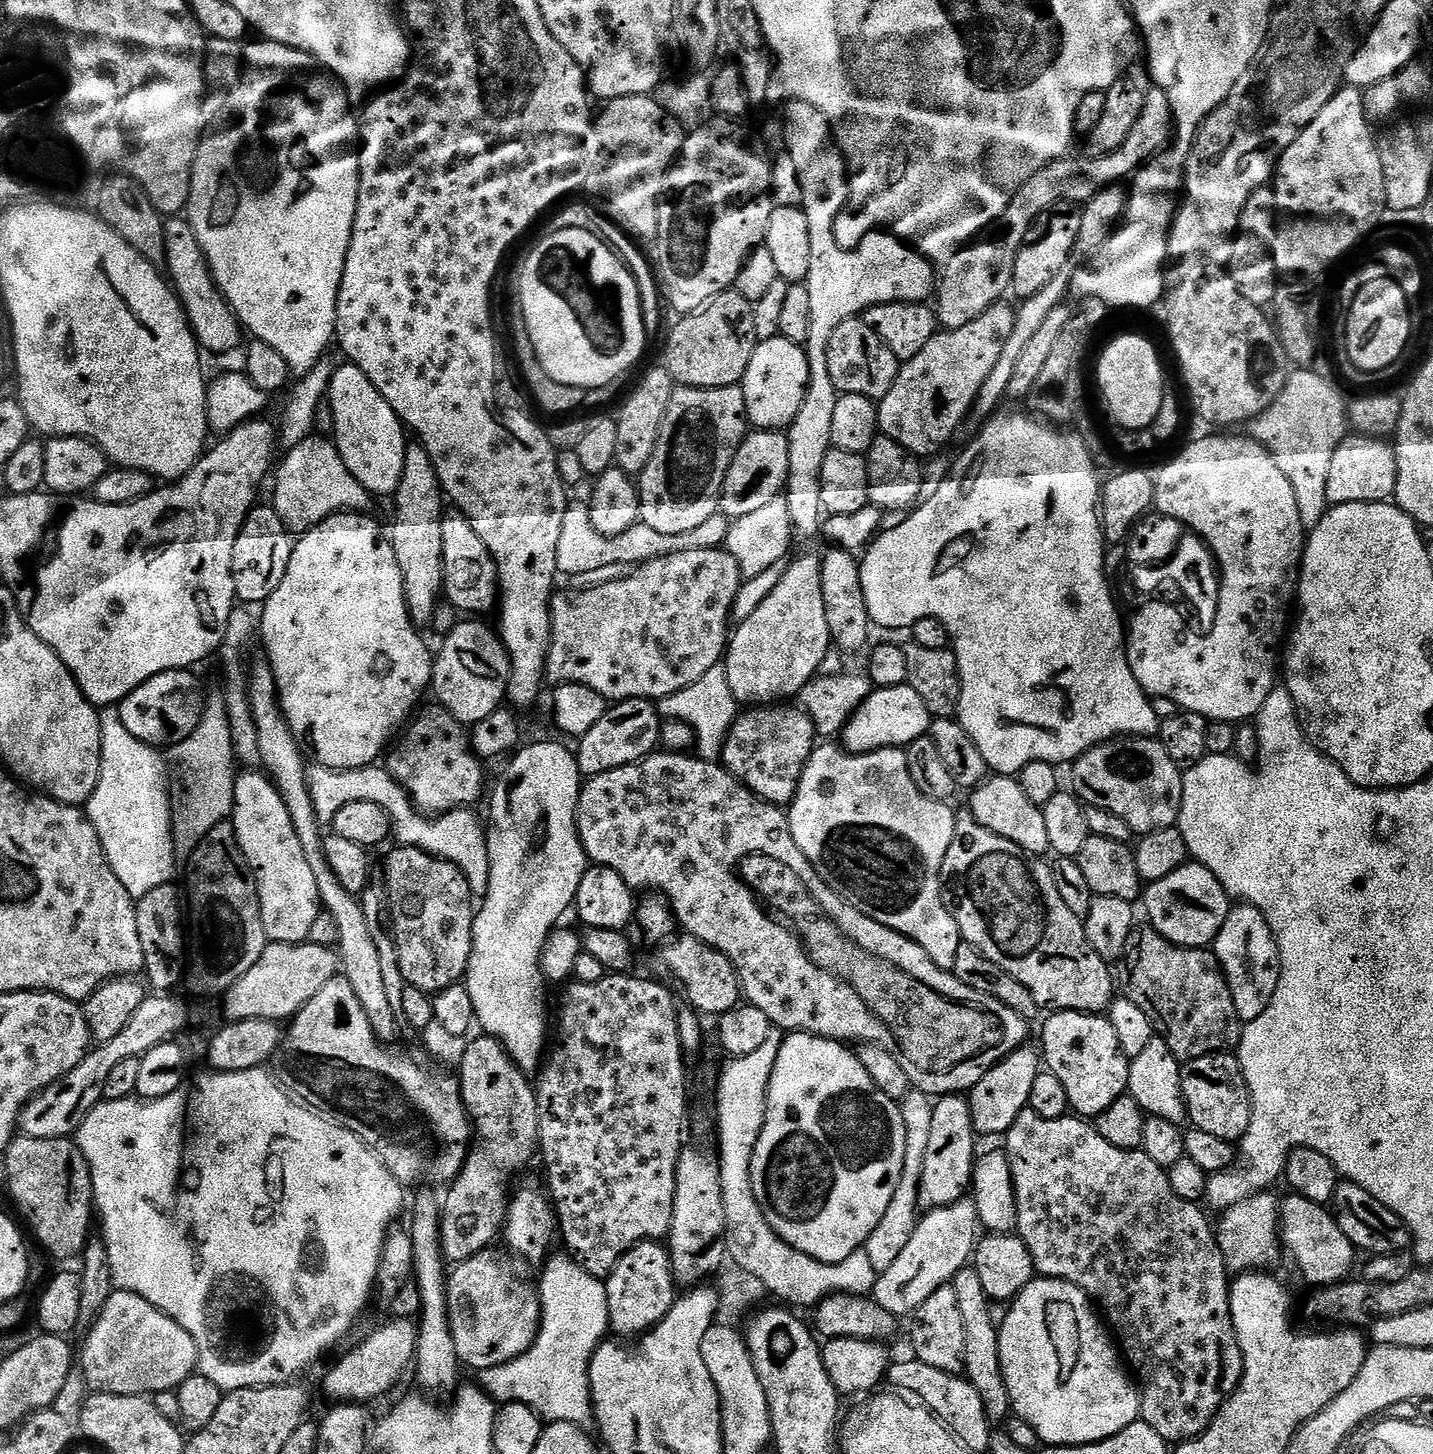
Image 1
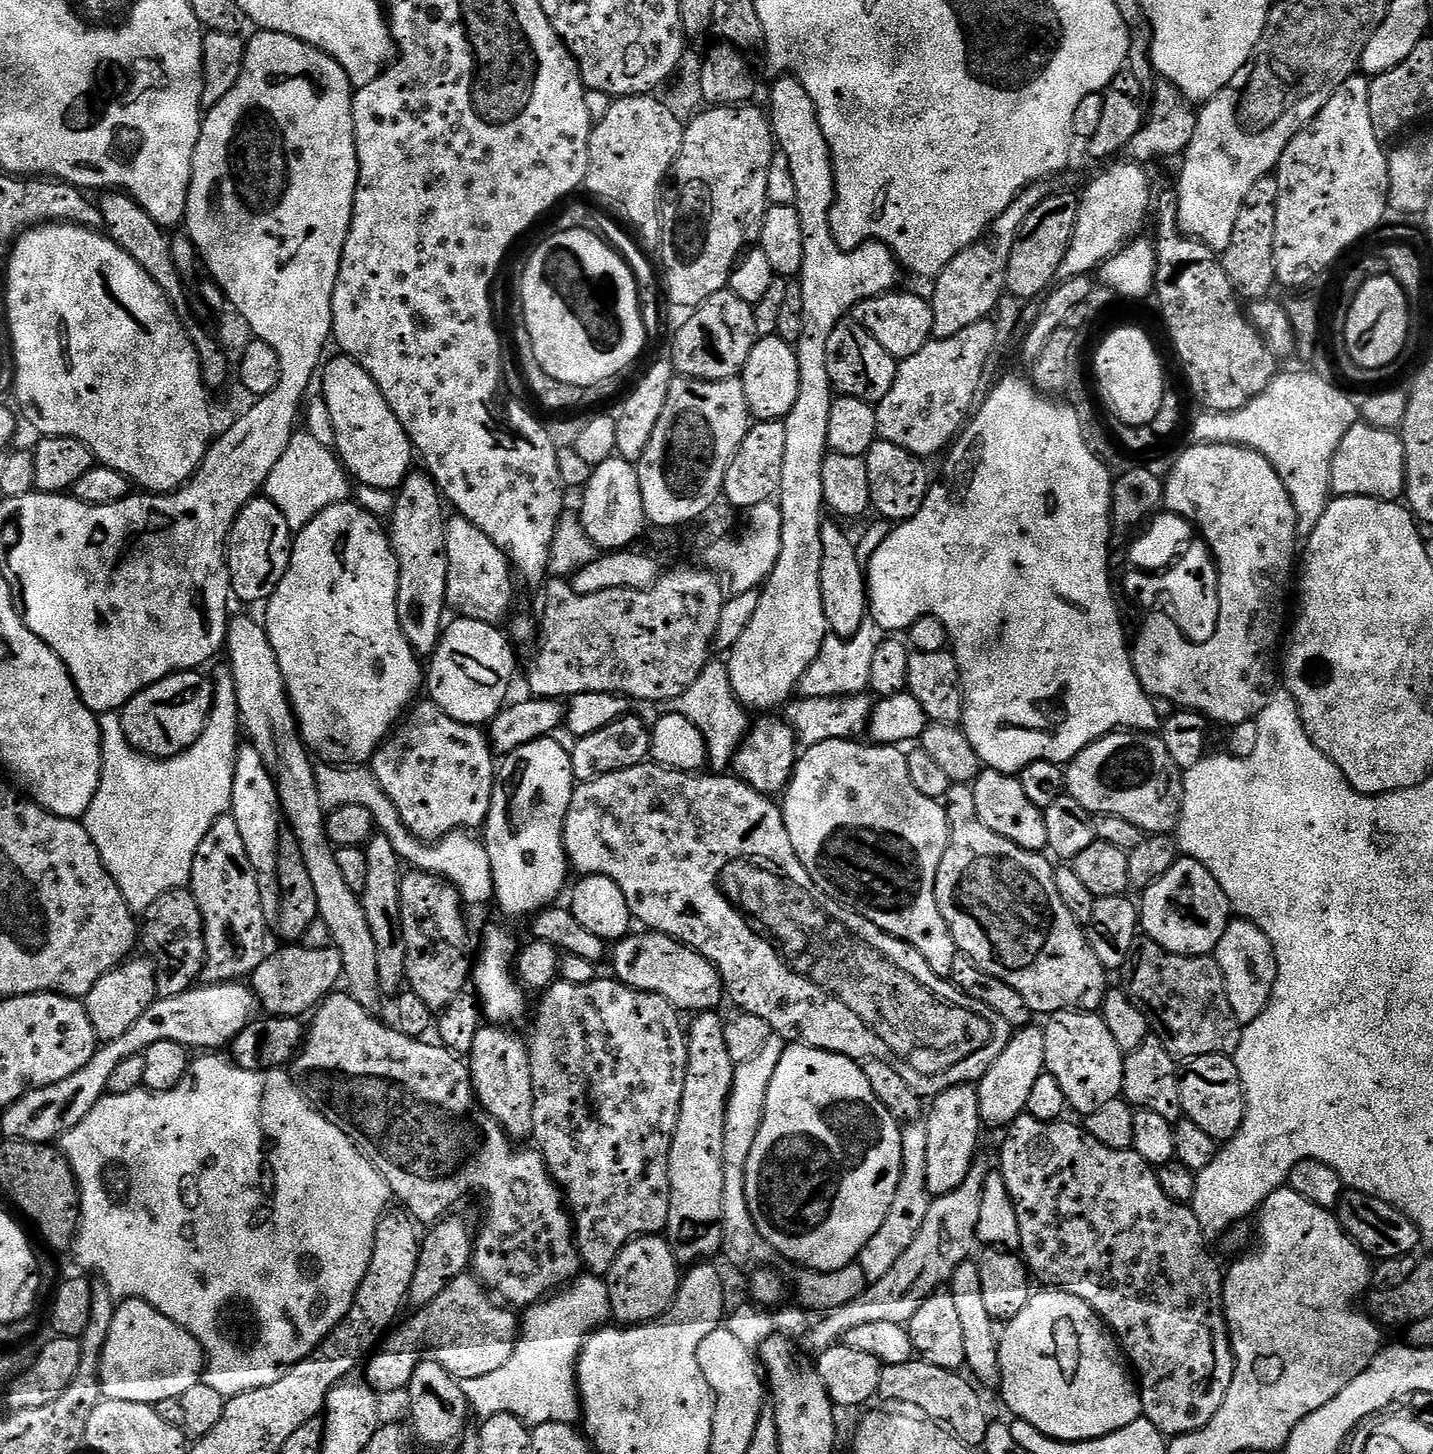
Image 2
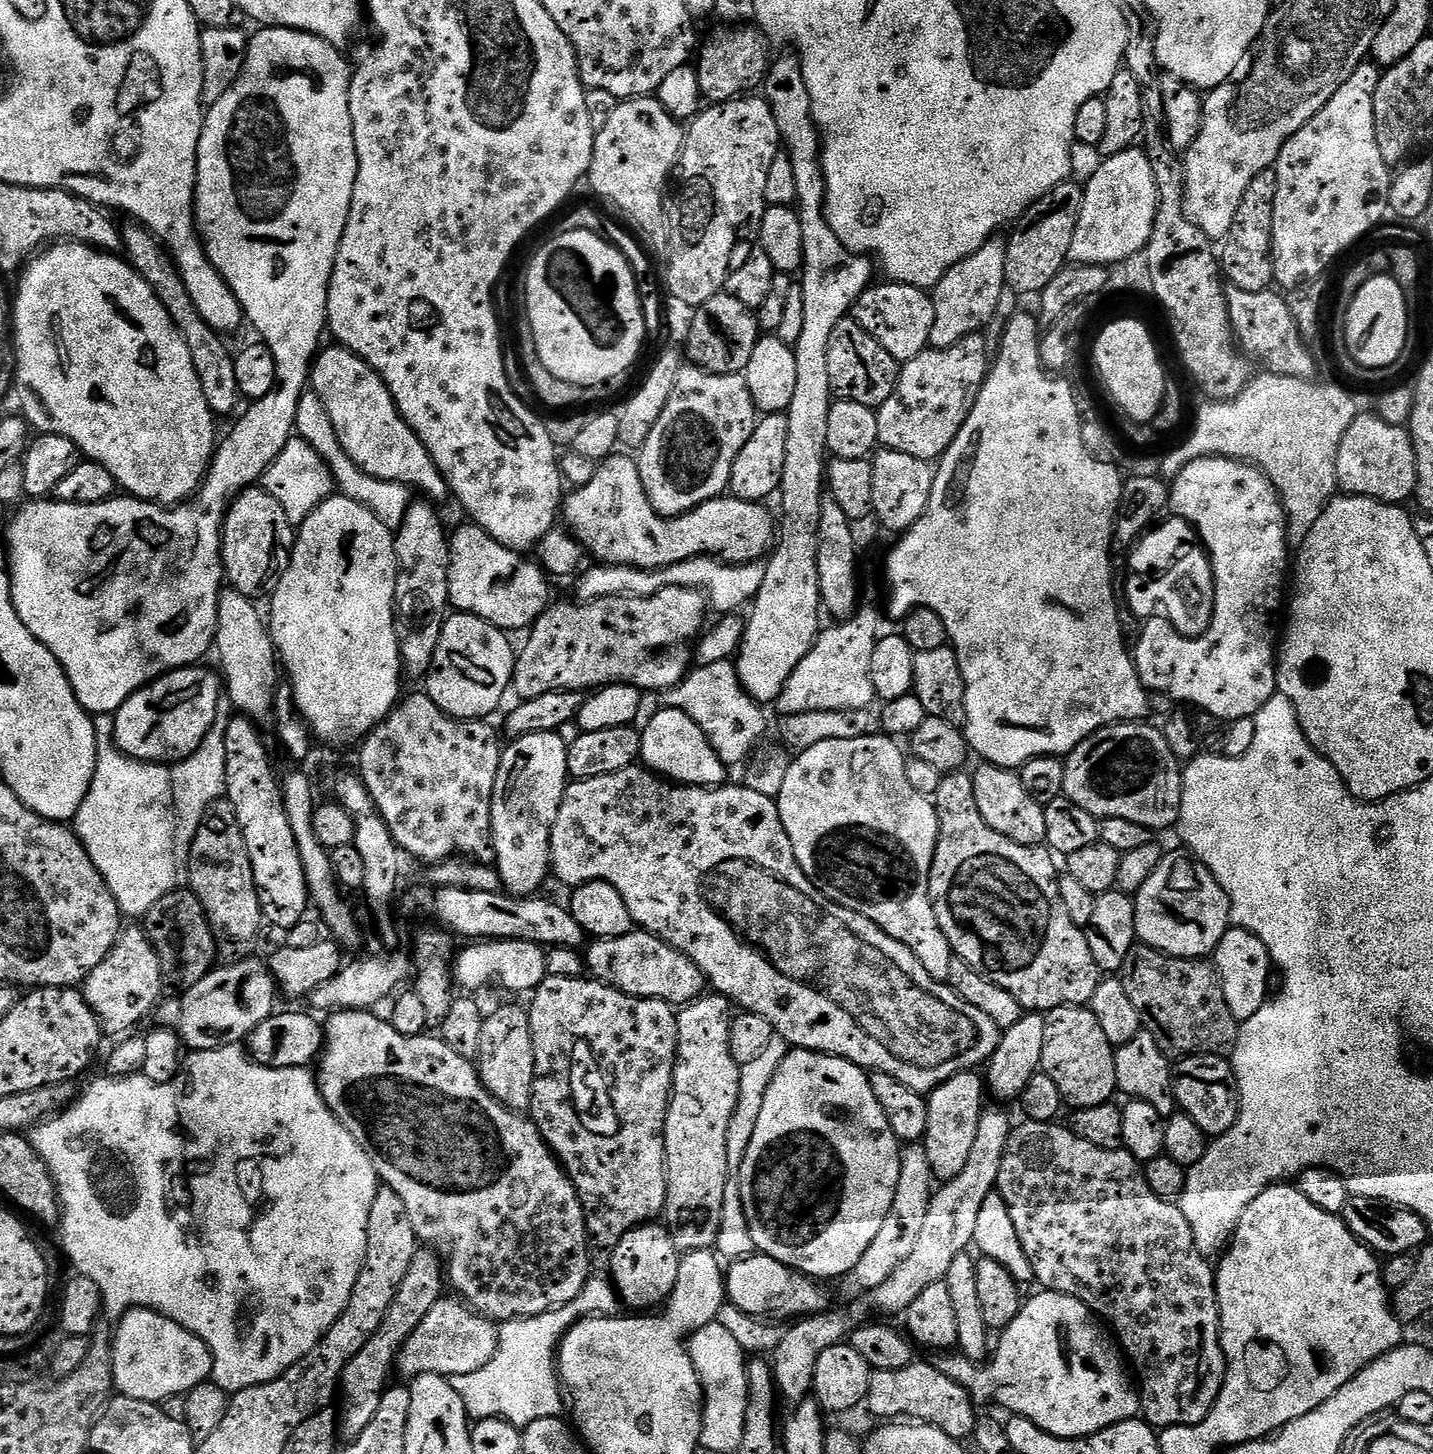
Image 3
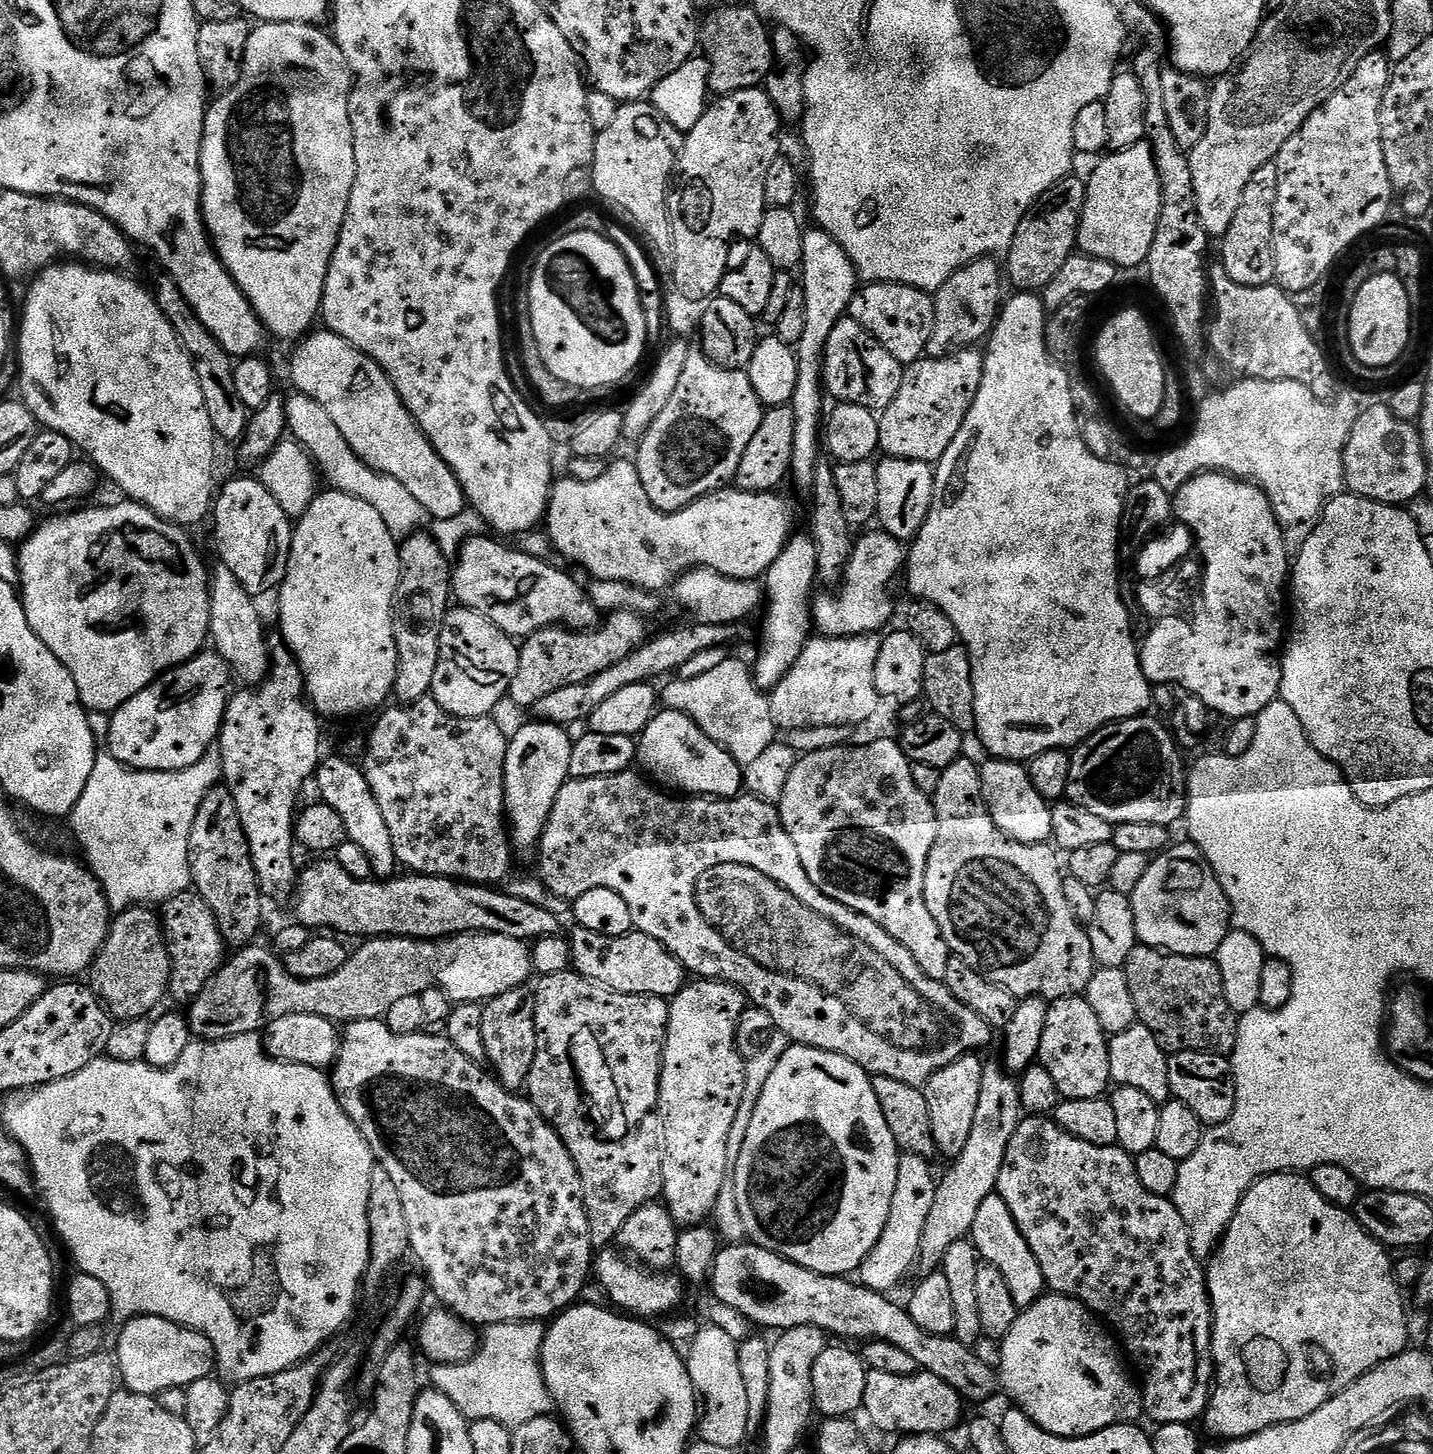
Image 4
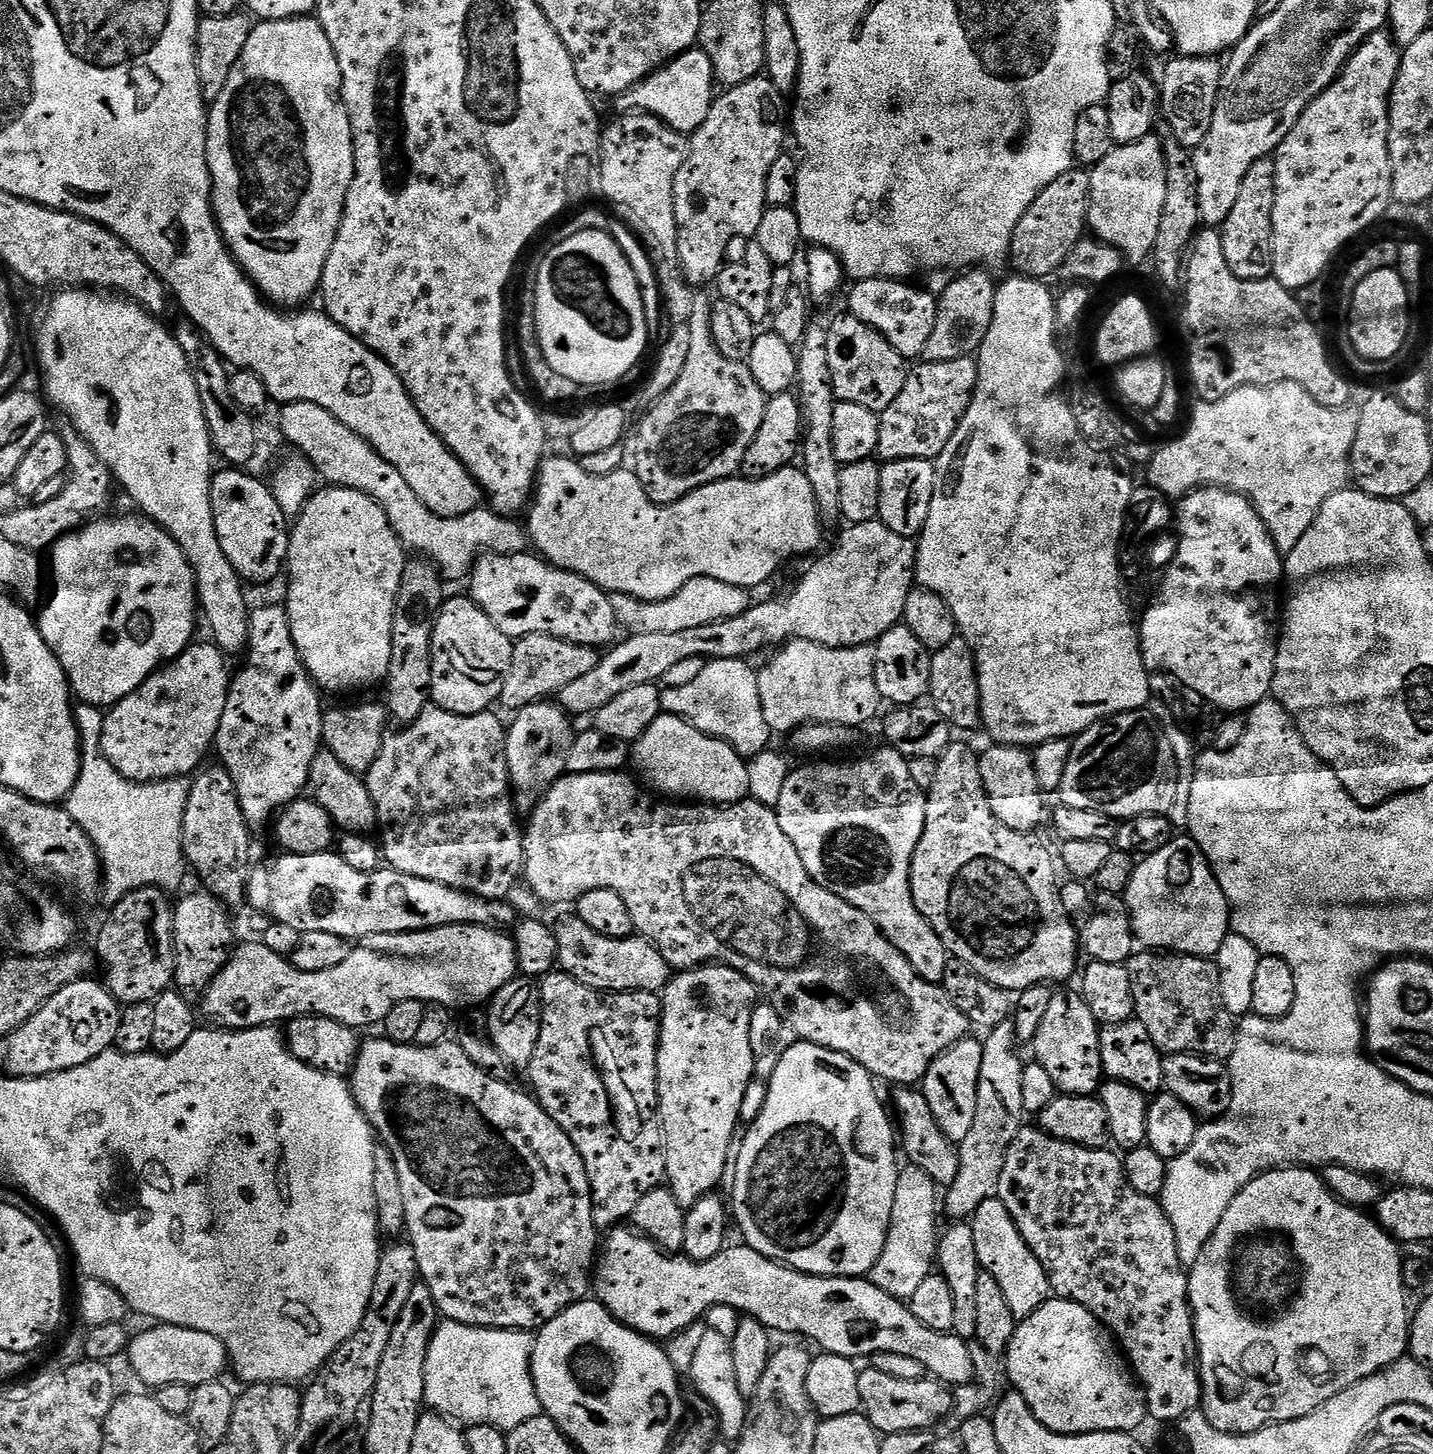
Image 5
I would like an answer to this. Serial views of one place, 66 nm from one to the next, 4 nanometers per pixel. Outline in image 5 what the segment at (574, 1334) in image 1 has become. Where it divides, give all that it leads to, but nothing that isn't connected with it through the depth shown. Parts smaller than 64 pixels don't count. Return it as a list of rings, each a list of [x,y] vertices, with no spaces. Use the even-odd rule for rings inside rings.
[[[445,1319],[437,1323],[432,1347],[428,1350],[429,1369],[484,1367],[484,1372],[453,1374],[452,1396],[441,1402],[439,1415],[464,1426],[489,1424],[505,1434],[522,1426],[522,1422],[530,1422],[530,1418],[541,1415],[540,1398],[532,1377],[532,1362],[528,1359],[532,1355],[534,1336],[528,1330],[519,1333],[520,1340],[516,1340],[516,1336],[518,1332],[514,1328],[471,1328]],[[507,1352],[521,1352],[524,1360],[496,1360]]]

